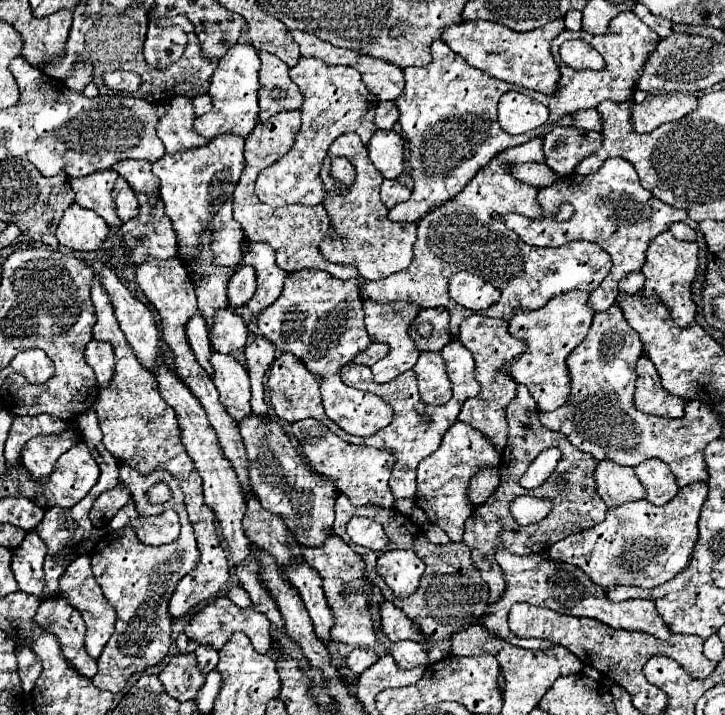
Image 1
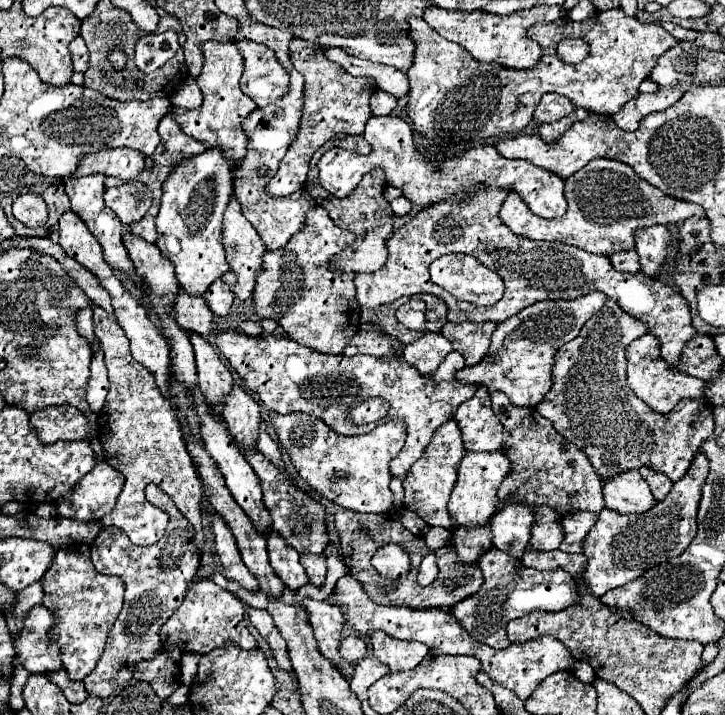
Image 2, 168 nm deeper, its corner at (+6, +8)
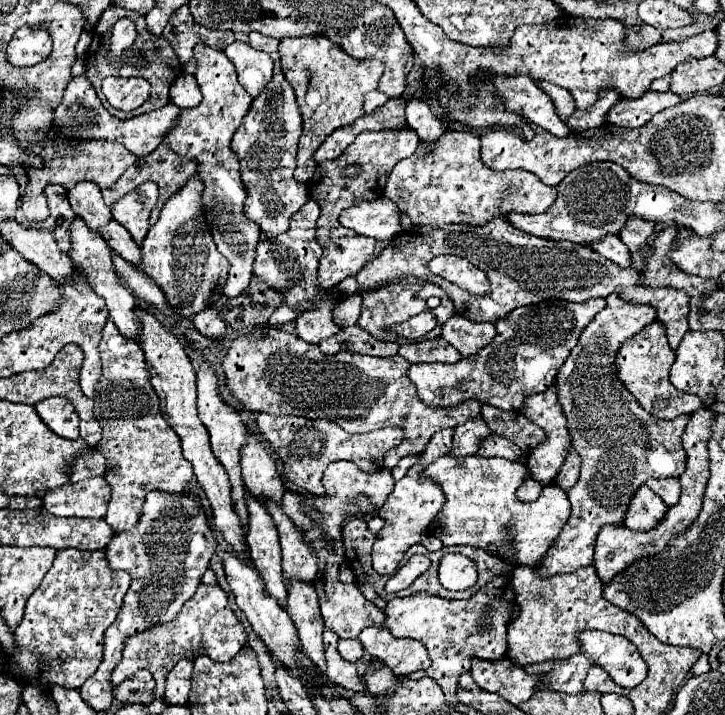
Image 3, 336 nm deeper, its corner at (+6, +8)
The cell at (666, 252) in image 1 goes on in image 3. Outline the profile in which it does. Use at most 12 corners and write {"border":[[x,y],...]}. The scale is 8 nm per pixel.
{"border":[[628,218],[620,240],[630,252],[646,246],[654,224],[642,218]]}

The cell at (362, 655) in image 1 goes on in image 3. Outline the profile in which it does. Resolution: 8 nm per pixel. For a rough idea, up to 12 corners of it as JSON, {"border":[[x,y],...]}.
{"border":[[338,640],[338,652],[348,662],[364,654],[360,640]]}

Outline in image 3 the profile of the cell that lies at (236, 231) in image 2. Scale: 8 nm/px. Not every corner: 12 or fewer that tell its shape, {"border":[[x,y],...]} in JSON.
{"border":[[194,48],[204,94],[168,134],[198,164],[202,206],[232,264],[250,284],[260,240],[230,142],[252,104],[224,52]]}

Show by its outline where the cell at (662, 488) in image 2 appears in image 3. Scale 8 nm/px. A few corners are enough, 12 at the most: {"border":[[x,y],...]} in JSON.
{"border":[[678,478],[648,480],[652,488],[668,506],[680,498]]}

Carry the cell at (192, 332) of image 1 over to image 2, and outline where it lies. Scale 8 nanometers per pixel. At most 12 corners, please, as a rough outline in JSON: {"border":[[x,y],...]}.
{"border":[[190,334],[198,382],[206,402],[220,414],[232,374],[216,350]]}

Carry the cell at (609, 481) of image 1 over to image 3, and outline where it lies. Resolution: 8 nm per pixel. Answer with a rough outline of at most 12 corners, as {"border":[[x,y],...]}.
{"border":[[644,484],[634,494],[624,524],[652,530],[668,512]]}

